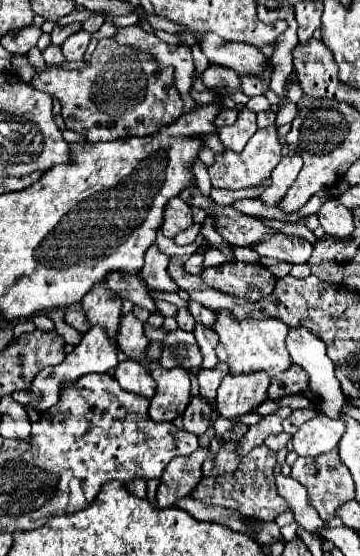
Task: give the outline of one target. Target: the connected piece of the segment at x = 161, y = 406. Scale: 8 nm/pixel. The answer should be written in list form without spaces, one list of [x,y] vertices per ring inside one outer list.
[[[159,365],[151,367],[151,377],[157,383],[157,391],[151,397],[149,417],[153,421],[173,421],[183,415],[189,405],[189,373],[183,367],[163,369]]]

